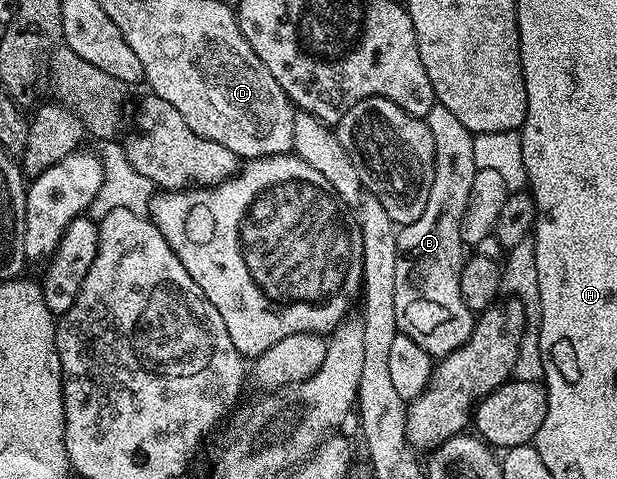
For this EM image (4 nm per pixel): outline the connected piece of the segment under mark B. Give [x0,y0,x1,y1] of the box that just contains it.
[396,103,478,359]

